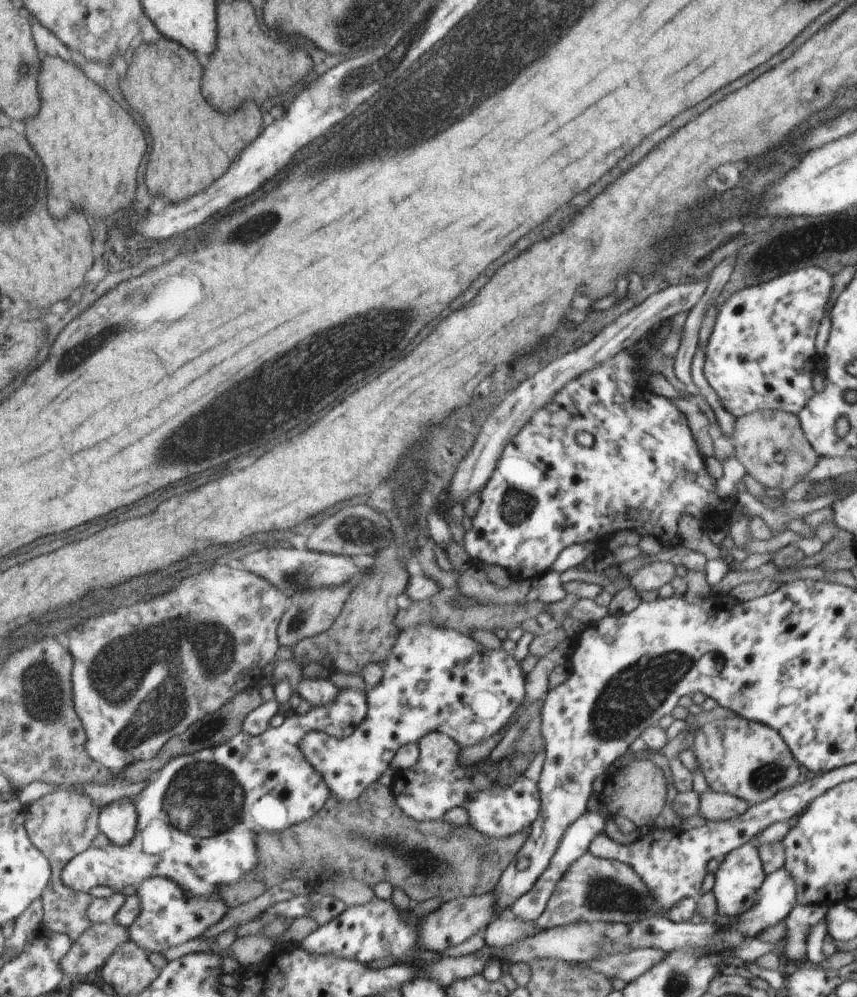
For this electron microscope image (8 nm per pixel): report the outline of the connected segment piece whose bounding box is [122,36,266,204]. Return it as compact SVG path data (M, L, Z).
M166 36L155 45L140 44L127 71L130 71L130 78L124 80L122 86L128 88L130 108L134 108L138 120L150 128L154 140L146 184L155 198L166 196L172 203L180 204L201 195L217 183L266 130L260 103L245 103L234 116L224 116L212 108L202 92L202 62L194 52Z

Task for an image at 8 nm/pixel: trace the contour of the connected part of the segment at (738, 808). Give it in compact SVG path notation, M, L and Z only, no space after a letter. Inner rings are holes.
M706 791L699 794L698 814L708 821L725 821L740 816L749 804L728 793Z

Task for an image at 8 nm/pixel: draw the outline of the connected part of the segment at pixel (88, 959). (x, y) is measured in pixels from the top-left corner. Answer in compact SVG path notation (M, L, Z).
M96 924L96 927L73 944L73 948L65 956L62 963L65 974L77 980L81 976L96 972L98 966L106 966L113 954L131 940L130 929L123 924Z

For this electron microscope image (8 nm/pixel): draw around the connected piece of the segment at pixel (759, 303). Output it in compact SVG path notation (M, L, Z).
M808 267L783 274L766 284L746 287L730 295L722 305L709 338L703 373L735 420L762 409L797 415L816 395L813 365L818 354L814 341L820 321L824 318L831 288L832 276L826 269Z

